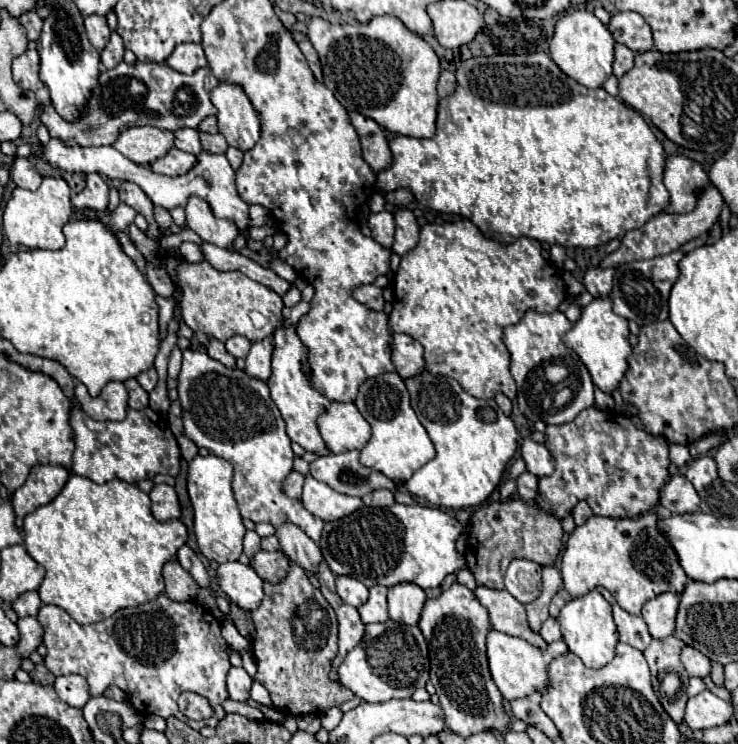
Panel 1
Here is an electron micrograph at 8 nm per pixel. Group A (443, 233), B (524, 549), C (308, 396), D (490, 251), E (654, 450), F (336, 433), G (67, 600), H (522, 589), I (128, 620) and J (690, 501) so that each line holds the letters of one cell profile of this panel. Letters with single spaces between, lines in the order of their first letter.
A D
B
C
E
F
G
H
I
J

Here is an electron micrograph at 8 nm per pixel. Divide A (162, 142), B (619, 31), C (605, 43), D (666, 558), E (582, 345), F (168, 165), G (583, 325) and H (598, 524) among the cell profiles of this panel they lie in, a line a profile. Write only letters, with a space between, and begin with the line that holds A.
A
B
C
D H
E G
F

